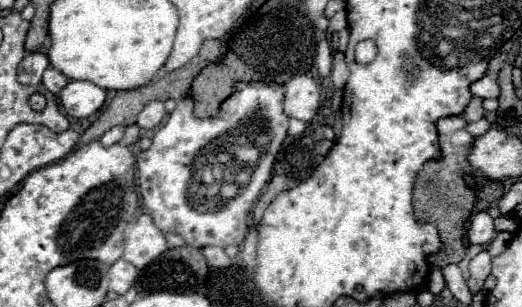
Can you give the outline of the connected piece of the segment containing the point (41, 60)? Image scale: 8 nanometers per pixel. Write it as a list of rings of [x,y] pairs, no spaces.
[[[34,52],[24,56],[18,66],[18,82],[22,84],[40,84],[42,72],[48,68],[48,56],[44,52]]]

